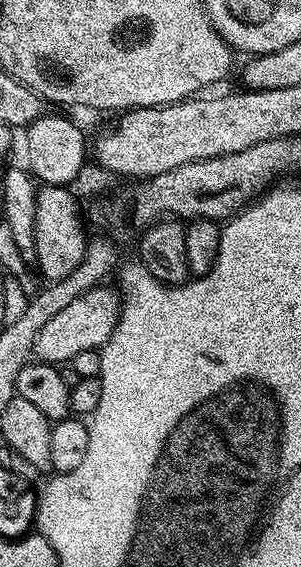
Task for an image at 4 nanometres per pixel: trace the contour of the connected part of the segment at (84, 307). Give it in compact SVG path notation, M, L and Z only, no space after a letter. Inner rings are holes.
M101 283L86 291L74 299L72 303L67 304L58 315L54 315L41 330L38 330L34 353L39 360L49 363L71 363L74 355L78 355L78 351L99 350L108 342L120 318L122 297L115 288L112 288L113 290L107 289L106 286L107 284Z

